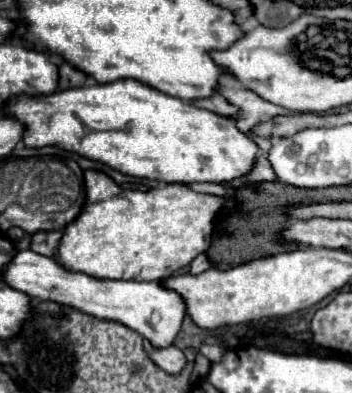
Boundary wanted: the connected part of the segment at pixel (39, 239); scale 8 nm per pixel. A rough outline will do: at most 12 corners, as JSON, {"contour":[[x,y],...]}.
{"contour":[[61,231],[31,233],[31,249],[53,257]]}

